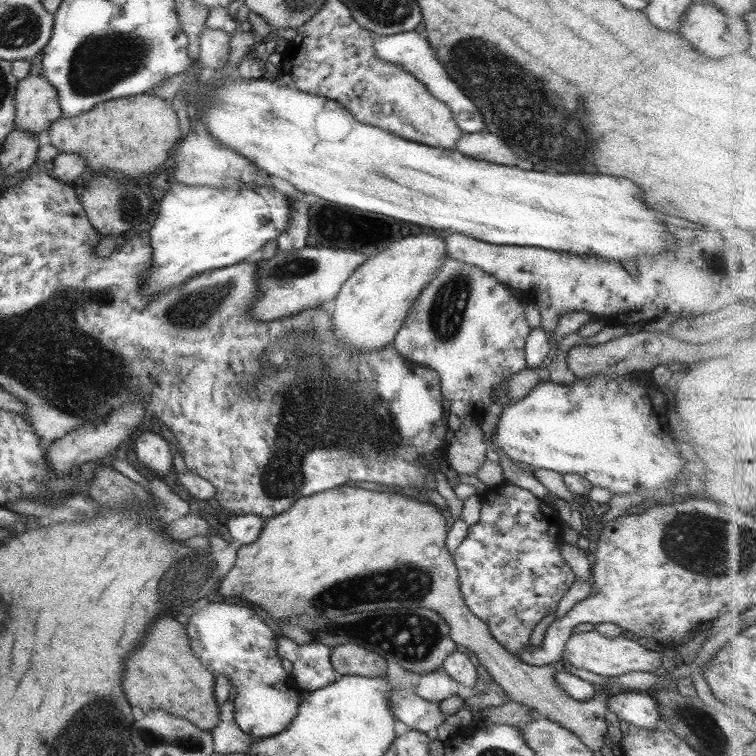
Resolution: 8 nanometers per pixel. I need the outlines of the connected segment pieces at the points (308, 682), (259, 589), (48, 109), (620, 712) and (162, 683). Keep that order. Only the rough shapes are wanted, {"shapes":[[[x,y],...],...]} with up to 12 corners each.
{"shapes":[[[279,636],[276,653],[291,662],[300,690],[334,682],[330,646]],[[342,485],[236,550],[221,598],[273,622],[421,607],[592,753],[605,696],[507,652],[431,503]],[[40,74],[18,80],[14,130],[38,135],[61,117]],[[625,690],[606,708],[642,729],[661,725],[653,695]],[[160,614],[123,692],[199,731],[219,723],[214,675],[181,618]]]}

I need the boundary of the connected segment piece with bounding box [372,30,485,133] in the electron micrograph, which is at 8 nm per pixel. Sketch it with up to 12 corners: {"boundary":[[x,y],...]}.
{"boundary":[[414,30],[374,36],[381,60],[411,73],[463,133],[483,117]]}

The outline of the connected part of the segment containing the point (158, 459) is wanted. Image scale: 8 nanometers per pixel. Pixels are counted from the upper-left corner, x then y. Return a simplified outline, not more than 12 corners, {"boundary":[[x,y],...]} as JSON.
{"boundary":[[153,431],[135,439],[140,466],[157,478],[172,467],[166,440]]}

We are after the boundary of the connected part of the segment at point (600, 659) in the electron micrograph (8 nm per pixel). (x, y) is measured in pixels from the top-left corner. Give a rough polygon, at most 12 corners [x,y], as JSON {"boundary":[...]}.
{"boundary":[[595,629],[560,656],[597,676],[659,672],[661,652]]}

